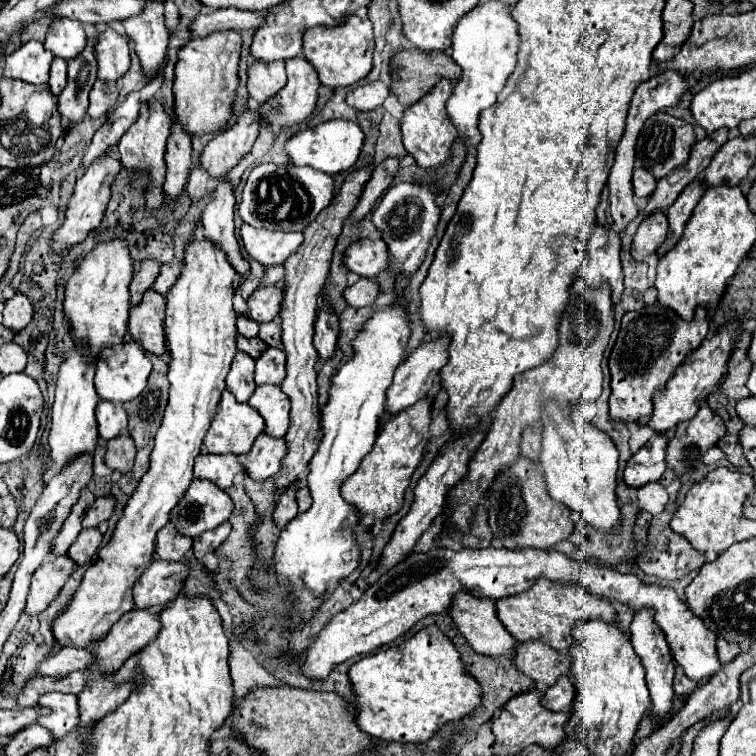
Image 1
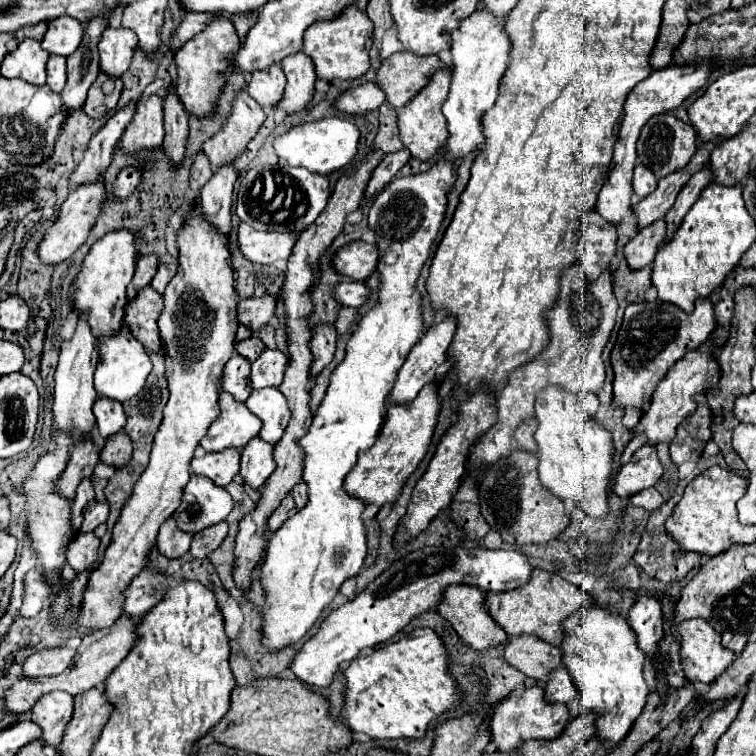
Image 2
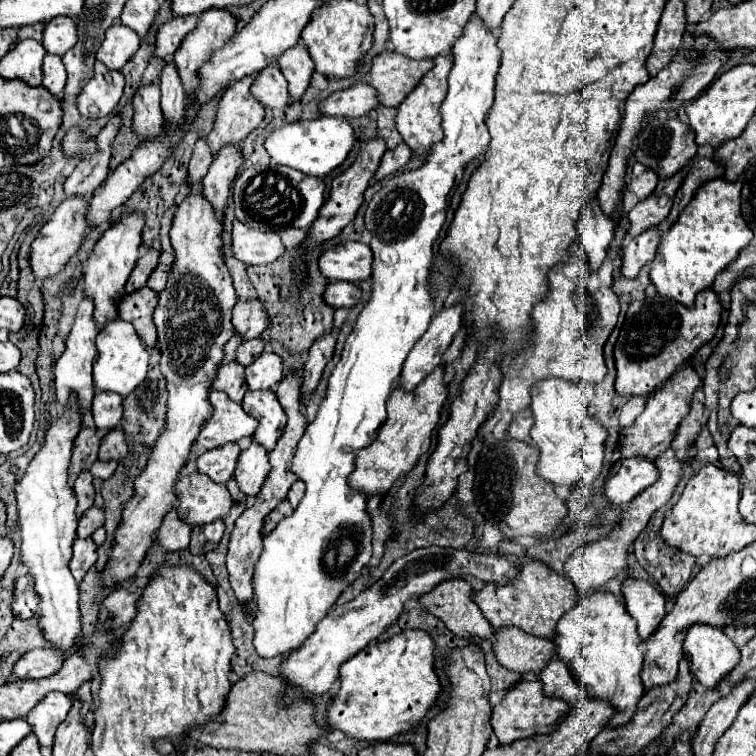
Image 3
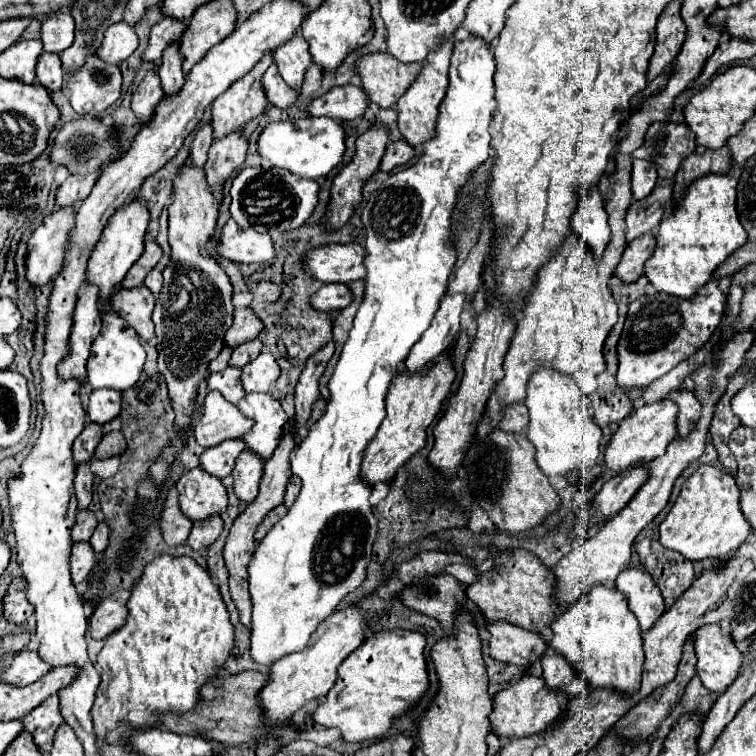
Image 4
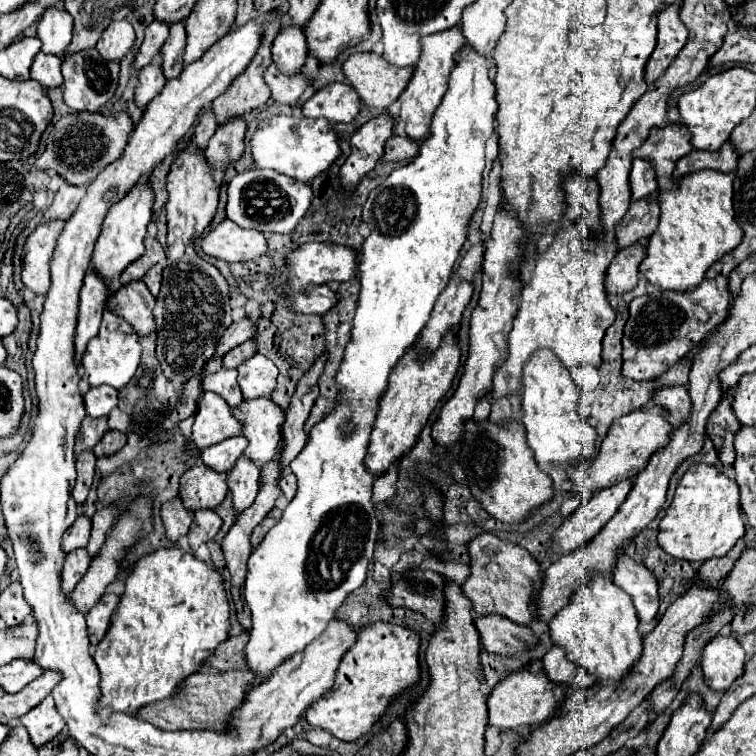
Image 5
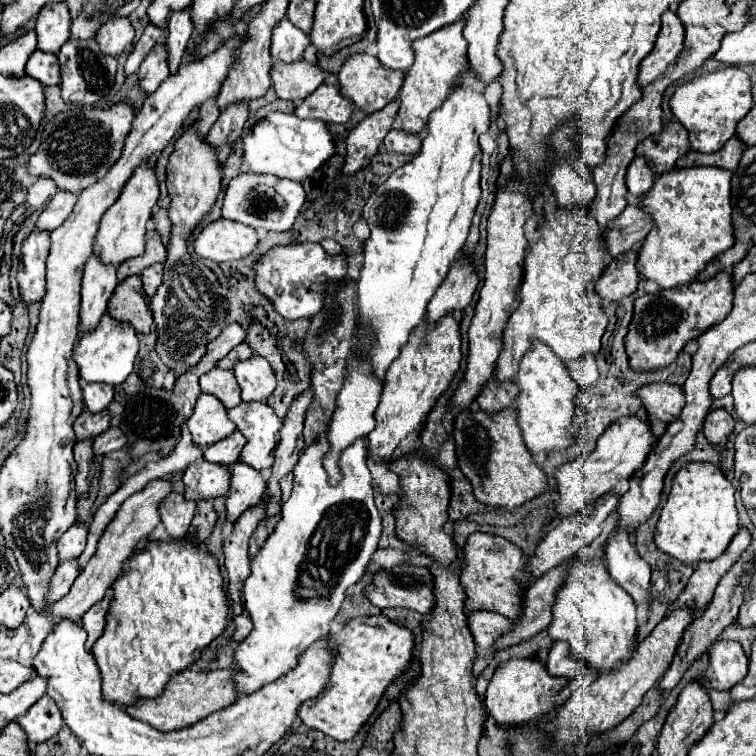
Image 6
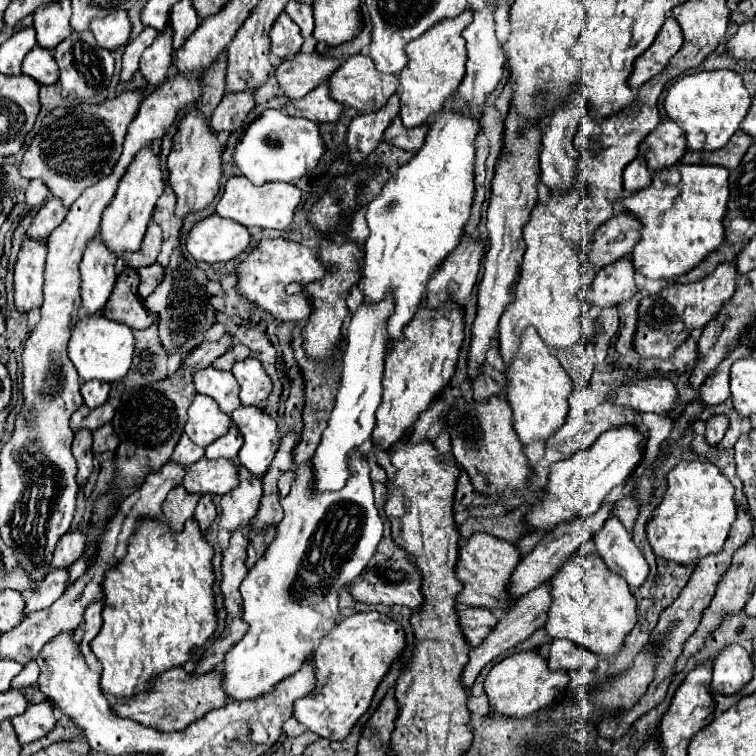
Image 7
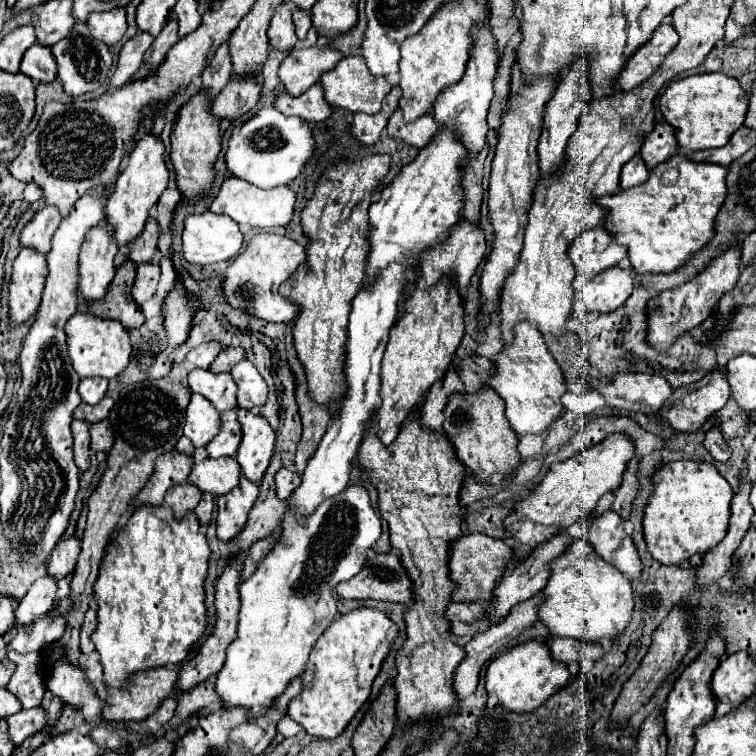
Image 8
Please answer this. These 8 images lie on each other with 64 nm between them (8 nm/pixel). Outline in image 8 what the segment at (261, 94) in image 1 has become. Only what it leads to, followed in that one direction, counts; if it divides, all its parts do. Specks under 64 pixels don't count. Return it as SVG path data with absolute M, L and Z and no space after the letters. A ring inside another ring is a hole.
M328 46L294 48L294 52L290 52L282 60L278 76L284 90L290 96L300 96L310 86L314 86L324 72L330 72L340 60L342 60L342 54Z

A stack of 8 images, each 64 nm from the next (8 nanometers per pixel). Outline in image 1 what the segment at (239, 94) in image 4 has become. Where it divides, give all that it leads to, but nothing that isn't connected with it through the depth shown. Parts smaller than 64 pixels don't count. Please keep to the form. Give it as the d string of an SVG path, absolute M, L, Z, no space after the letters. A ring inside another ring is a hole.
M248 106L248 110L238 116L234 126L220 132L206 144L200 156L200 166L210 174L210 178L222 180L250 152L258 130L260 118Z

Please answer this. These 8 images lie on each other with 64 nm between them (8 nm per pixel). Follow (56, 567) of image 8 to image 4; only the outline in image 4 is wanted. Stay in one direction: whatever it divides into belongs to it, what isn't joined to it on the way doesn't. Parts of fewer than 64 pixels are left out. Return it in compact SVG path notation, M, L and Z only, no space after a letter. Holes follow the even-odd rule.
M82 510L82 512L78 512L78 516L76 516L76 526L74 526L74 532L72 532L74 542L90 540L92 532L96 530L96 526L98 526L98 518L96 518L96 514L94 514L92 510Z

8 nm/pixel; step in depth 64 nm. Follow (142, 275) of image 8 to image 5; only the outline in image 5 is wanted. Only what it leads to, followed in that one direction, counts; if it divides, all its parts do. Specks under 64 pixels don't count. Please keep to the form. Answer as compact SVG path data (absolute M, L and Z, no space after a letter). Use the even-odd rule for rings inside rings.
M156 264L156 266L152 266L152 268L146 272L146 276L144 276L144 282L146 282L148 290L150 290L154 296L158 296L160 282L162 282L162 264Z

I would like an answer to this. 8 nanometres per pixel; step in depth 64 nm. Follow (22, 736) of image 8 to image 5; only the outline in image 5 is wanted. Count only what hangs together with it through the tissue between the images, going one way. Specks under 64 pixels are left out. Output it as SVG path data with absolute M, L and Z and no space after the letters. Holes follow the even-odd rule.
M46 696L46 700L42 700L34 710L24 714L20 722L30 732L34 746L52 742L66 728L66 724L62 724L62 716L58 716L52 696Z

